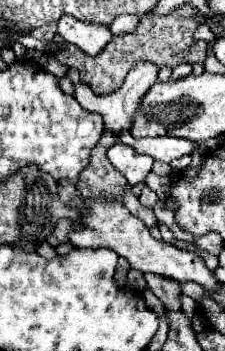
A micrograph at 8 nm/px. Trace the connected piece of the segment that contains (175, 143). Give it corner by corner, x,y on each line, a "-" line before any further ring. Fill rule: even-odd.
128,131
120,133
118,137
122,143
132,145
138,153
150,155
156,161
170,163
172,159
178,159
182,155
188,155
196,149
194,141
184,141
176,137
148,137
148,139
134,139

